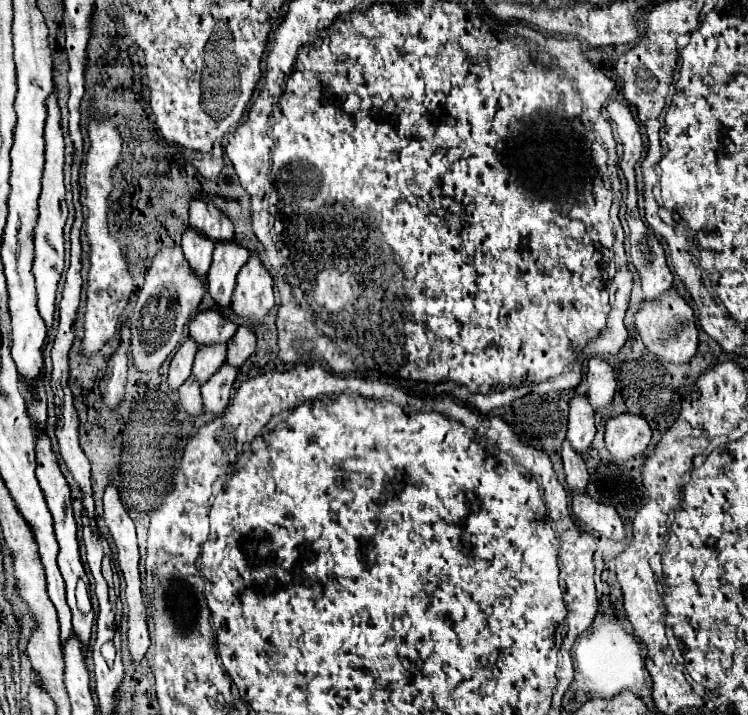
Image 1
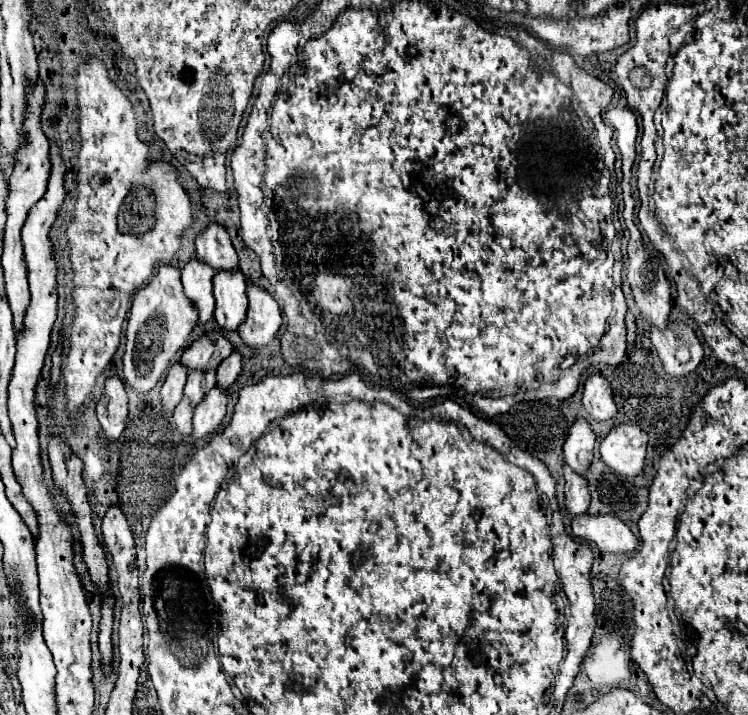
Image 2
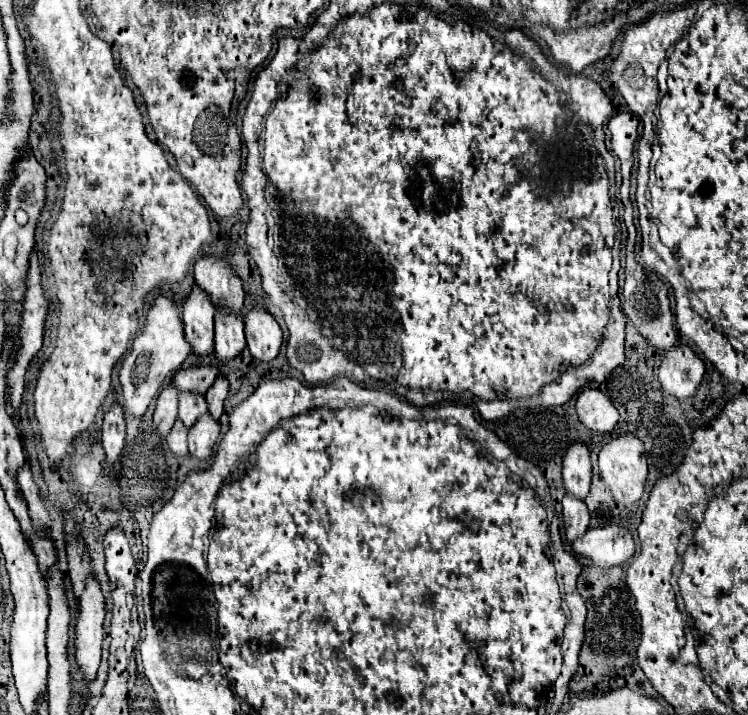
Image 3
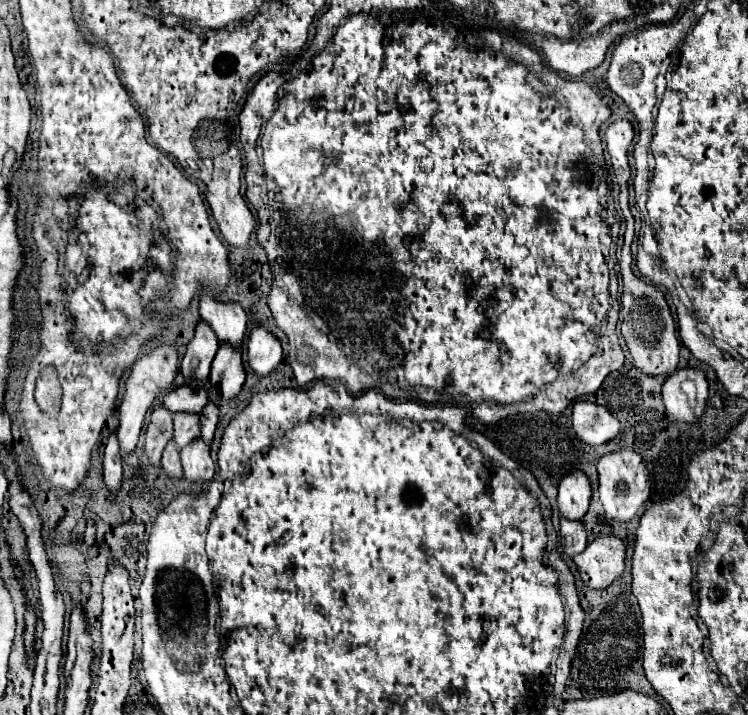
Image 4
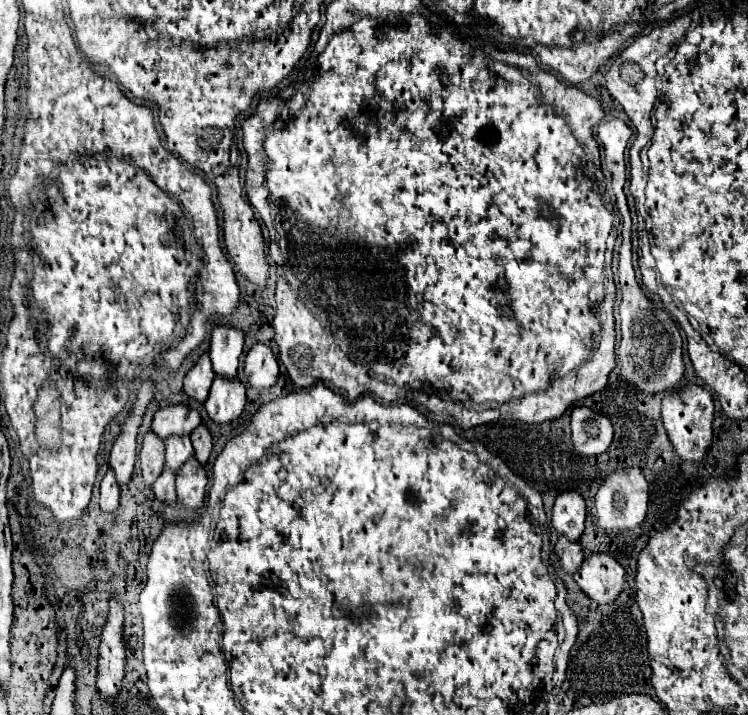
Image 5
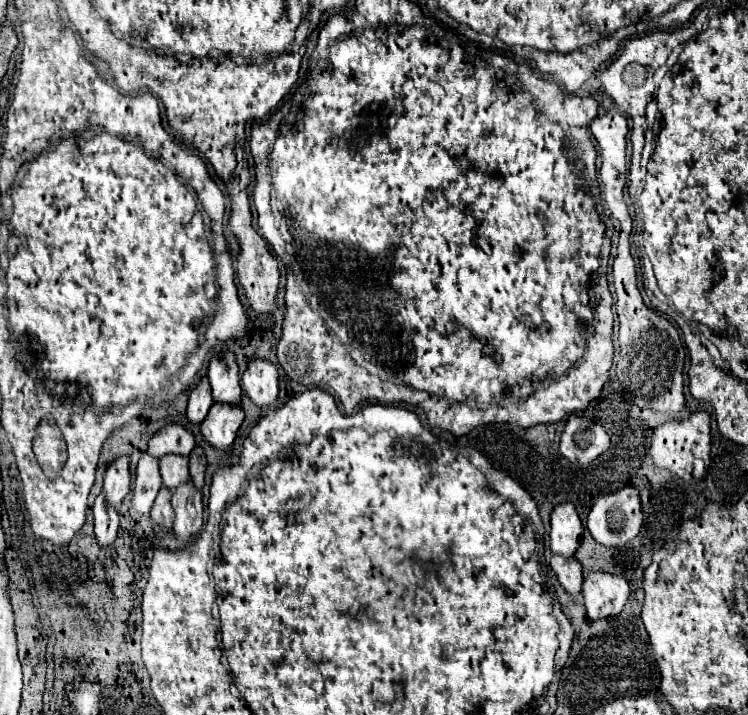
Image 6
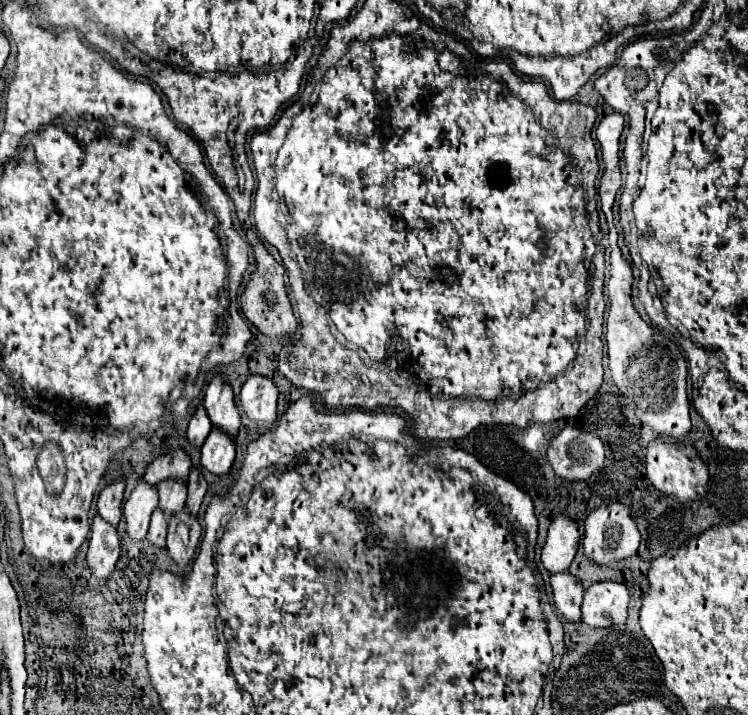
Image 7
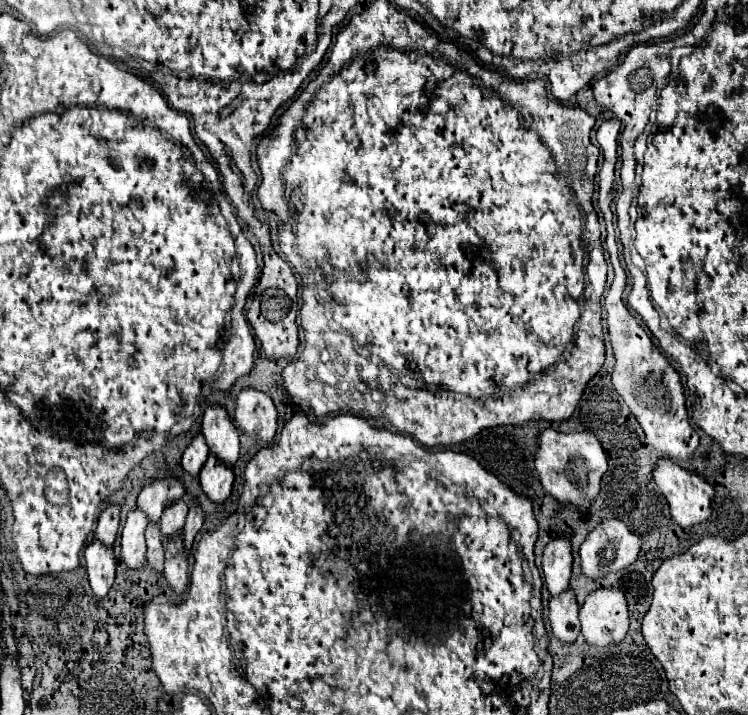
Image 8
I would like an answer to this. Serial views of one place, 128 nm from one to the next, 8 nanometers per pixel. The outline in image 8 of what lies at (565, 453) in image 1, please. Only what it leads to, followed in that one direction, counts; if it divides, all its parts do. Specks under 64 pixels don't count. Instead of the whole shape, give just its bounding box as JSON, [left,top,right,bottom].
[550,590,580,644]

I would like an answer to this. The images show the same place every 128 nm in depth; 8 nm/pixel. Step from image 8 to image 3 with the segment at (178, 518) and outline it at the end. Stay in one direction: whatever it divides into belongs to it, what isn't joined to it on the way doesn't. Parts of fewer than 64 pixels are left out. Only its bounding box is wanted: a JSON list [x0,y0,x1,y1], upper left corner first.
[178,392,208,428]

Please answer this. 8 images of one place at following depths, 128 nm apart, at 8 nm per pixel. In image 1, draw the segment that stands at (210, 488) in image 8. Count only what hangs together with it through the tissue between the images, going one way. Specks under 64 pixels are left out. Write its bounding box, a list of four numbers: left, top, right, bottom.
[208,242,250,310]

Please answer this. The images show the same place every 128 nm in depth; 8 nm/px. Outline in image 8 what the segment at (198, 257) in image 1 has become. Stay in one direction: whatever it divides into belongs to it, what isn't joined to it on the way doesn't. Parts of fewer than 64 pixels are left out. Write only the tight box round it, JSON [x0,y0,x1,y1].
[182,434,208,478]

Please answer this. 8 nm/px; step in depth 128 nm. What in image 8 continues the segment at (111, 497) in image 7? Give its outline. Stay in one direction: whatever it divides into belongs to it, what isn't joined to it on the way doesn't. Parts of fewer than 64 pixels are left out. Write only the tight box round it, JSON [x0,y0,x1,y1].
[96,506,120,548]

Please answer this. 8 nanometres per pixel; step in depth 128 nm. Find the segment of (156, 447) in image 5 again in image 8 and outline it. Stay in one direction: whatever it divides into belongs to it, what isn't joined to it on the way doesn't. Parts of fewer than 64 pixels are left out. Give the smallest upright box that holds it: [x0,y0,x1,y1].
[122,510,148,570]

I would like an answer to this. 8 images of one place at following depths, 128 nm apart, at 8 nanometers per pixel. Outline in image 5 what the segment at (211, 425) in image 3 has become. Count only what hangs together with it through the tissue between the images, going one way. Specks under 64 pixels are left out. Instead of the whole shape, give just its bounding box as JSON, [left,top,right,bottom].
[176,458,206,510]

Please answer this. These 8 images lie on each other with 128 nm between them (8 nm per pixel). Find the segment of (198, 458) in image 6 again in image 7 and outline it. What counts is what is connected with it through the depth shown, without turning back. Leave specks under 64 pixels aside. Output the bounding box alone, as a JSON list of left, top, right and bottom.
[186,470,206,516]

